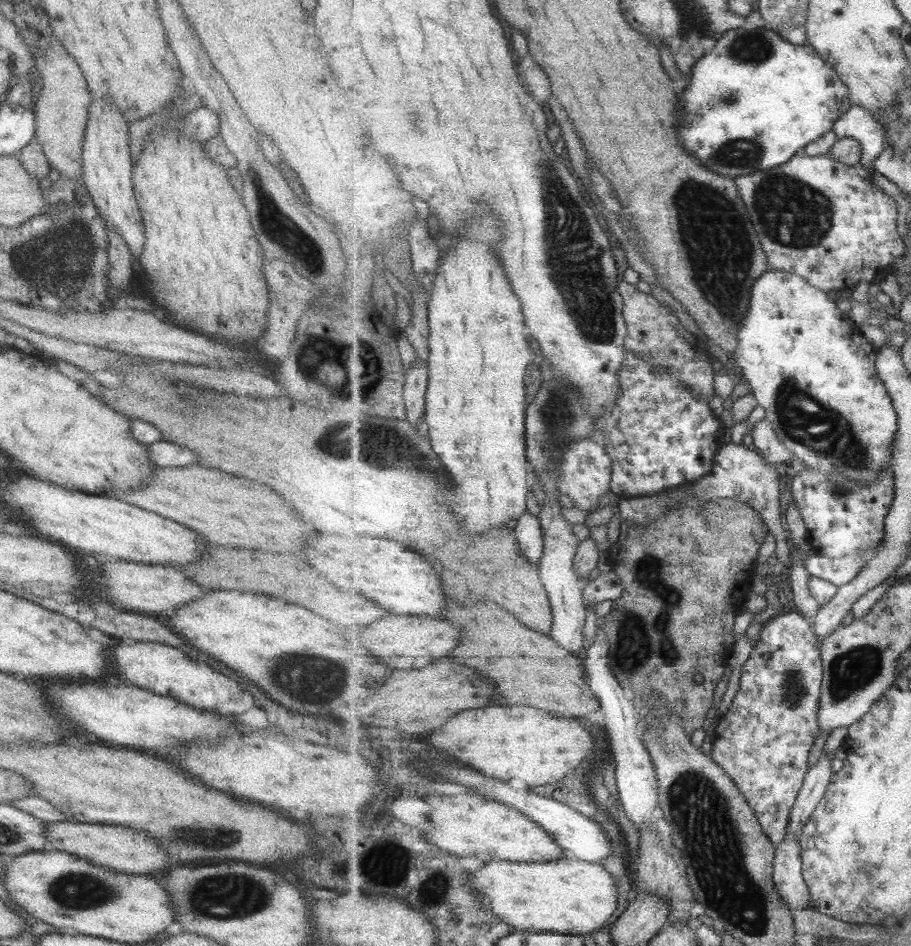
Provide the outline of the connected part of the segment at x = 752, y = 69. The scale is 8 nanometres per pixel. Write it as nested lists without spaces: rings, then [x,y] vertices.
[[[755,27],[753,30],[745,30],[745,28],[736,28],[716,38],[711,43],[706,55],[694,66],[691,81],[684,94],[680,95],[680,108],[678,108],[678,117],[680,118],[678,120],[679,134],[683,138],[685,148],[689,152],[693,152],[706,167],[723,176],[727,175],[735,179],[739,175],[750,175],[756,171],[767,170],[767,168],[773,168],[773,166],[789,162],[797,153],[804,151],[808,144],[815,143],[816,140],[833,131],[836,122],[844,114],[847,114],[853,105],[850,90],[844,80],[838,75],[833,65],[817,53],[815,48],[809,45],[791,44],[791,42],[781,37],[780,33],[771,29]]]

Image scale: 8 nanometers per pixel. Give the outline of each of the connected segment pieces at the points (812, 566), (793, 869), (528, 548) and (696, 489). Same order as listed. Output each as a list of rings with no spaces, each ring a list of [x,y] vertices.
[[[884,540],[870,550],[862,550],[860,554],[842,556],[842,558],[821,556],[815,552],[809,553],[805,557],[804,567],[812,577],[828,580],[840,587],[855,579],[864,570],[864,566],[879,555],[881,547],[884,547]]]
[[[798,836],[786,837],[776,846],[773,881],[785,905],[793,911],[812,906],[811,892],[803,875],[802,848]]]
[[[527,511],[524,515],[521,515],[515,530],[516,539],[519,541],[522,553],[525,557],[528,557],[531,564],[540,568],[546,543],[540,519]]]
[[[729,443],[721,448],[716,456],[715,466],[708,475],[702,476],[700,479],[688,483],[688,490],[694,494],[696,498],[701,500],[717,500],[719,498],[733,498],[735,500],[745,501],[748,505],[752,505],[763,520],[770,533],[775,539],[774,558],[778,564],[781,564],[789,557],[789,552],[785,544],[787,537],[786,530],[783,530],[783,522],[781,522],[781,504],[779,499],[779,474],[775,472],[774,466],[765,461],[765,457],[761,457],[760,450],[749,450],[743,445]]]

